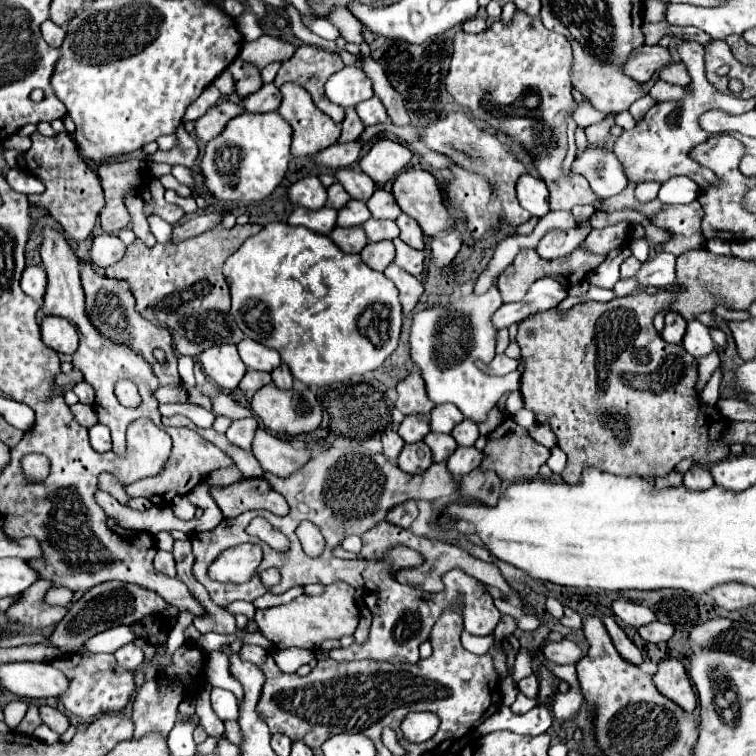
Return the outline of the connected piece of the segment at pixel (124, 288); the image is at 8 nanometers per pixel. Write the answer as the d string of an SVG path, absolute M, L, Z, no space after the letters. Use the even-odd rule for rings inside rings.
M87 263L81 267L81 283L85 289L85 311L91 319L91 323L97 327L97 331L113 341L113 343L121 343L131 347L135 353L139 353L141 357L145 357L145 361L151 365L155 377L159 379L159 385L181 385L181 377L177 373L177 355L173 349L173 337L165 327L157 327L151 325L147 319L143 319L137 311L135 311L135 299L129 291L129 285L125 281L117 281L117 279L107 279L105 275L99 275L97 271L93 271L93 267ZM161 347L167 353L167 367L161 367L155 357L153 357L153 349Z

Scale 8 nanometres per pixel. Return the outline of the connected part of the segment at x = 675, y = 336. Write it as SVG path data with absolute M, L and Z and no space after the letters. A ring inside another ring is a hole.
M669 311L669 313L665 315L665 327L663 327L661 337L663 337L667 343L681 345L681 343L683 343L683 337L685 337L685 329L687 329L687 321L685 321L679 313Z

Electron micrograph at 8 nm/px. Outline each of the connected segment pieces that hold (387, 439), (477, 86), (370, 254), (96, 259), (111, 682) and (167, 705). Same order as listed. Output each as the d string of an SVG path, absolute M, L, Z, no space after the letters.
M385 431L383 437L381 437L381 441L383 441L383 455L387 459L397 459L397 455L401 453L401 449L405 445L403 439L395 431Z
M515 11L511 23L495 21L489 29L469 35L455 33L453 57L447 75L447 91L485 127L505 133L519 143L533 159L535 169L549 189L549 207L571 209L575 205L593 205L599 209L599 197L587 187L587 179L573 171L563 171L567 155L567 117L577 109L573 97L573 51L569 41L547 31L541 19Z
M379 241L379 243L367 243L361 251L361 259L375 271L385 271L385 267L393 261L395 247L391 241Z
M97 235L91 243L91 251L89 251L89 263L97 269L105 269L109 265L113 265L115 261L119 261L125 253L125 245L121 243L121 239L117 235Z
M73 653L73 655L65 655L65 659L59 659L55 663L55 667L59 667L71 681L67 693L63 693L59 697L61 703L65 705L65 709L69 709L71 713L75 713L77 717L81 717L85 721L105 713L105 711L121 711L127 705L129 695L135 689L133 671L119 667L113 655L81 657L79 653Z
M145 681L137 691L133 701L131 719L135 723L135 739L141 739L147 733L165 733L173 729L177 721L177 705L183 699L183 691L161 691L157 681Z

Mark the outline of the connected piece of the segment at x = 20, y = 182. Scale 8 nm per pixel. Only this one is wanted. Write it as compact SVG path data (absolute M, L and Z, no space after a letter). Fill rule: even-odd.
M9 169L5 177L7 177L7 183L15 191L19 191L23 195L31 195L31 193L41 193L43 191L43 183L39 179L35 179L35 177L31 177L31 173L27 173L27 171Z

